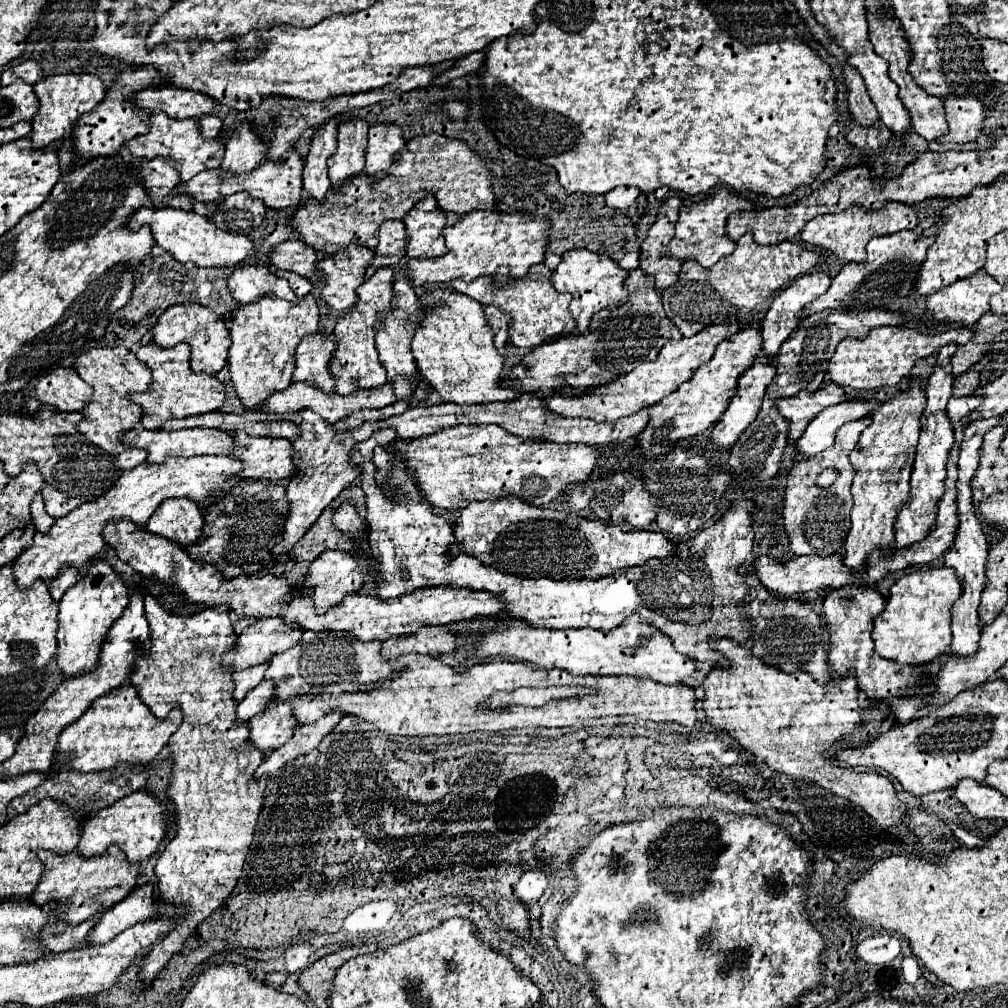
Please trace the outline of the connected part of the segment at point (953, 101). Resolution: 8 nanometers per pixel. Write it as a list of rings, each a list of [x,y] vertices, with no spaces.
[[[946,96],[942,100],[946,108],[948,134],[940,136],[938,142],[974,142],[984,124],[984,106],[974,96]]]

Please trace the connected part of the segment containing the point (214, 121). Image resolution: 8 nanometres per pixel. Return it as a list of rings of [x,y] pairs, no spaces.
[[[202,116],[198,118],[200,120],[200,126],[202,126],[202,134],[208,136],[208,138],[214,138],[222,132],[222,120],[218,116]]]

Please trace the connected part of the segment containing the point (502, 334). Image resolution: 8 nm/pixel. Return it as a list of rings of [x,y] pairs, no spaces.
[[[484,306],[484,312],[494,330],[494,346],[502,348],[508,342],[508,328],[510,328],[512,316],[508,312],[502,312],[496,306]]]

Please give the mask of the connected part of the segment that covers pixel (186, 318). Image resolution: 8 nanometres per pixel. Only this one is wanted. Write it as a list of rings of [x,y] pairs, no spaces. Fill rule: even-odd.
[[[196,302],[170,306],[158,318],[154,342],[162,348],[174,346],[176,342],[190,344],[190,348],[192,348],[190,368],[194,372],[202,372],[202,374],[218,374],[226,366],[226,356],[228,356],[228,346],[230,346],[226,320],[222,320],[218,314],[214,314],[208,306],[202,306],[202,304],[196,304]]]

